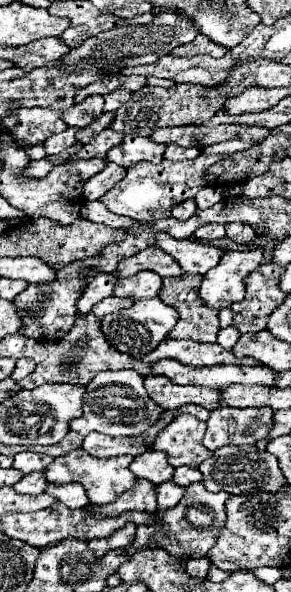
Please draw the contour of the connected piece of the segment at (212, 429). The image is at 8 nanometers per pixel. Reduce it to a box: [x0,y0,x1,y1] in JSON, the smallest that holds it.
[203,408,273,450]

